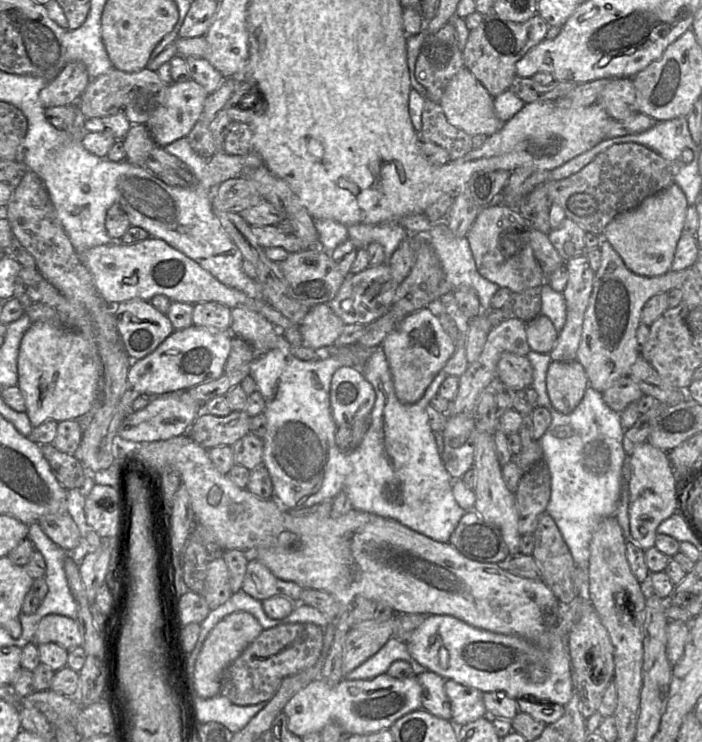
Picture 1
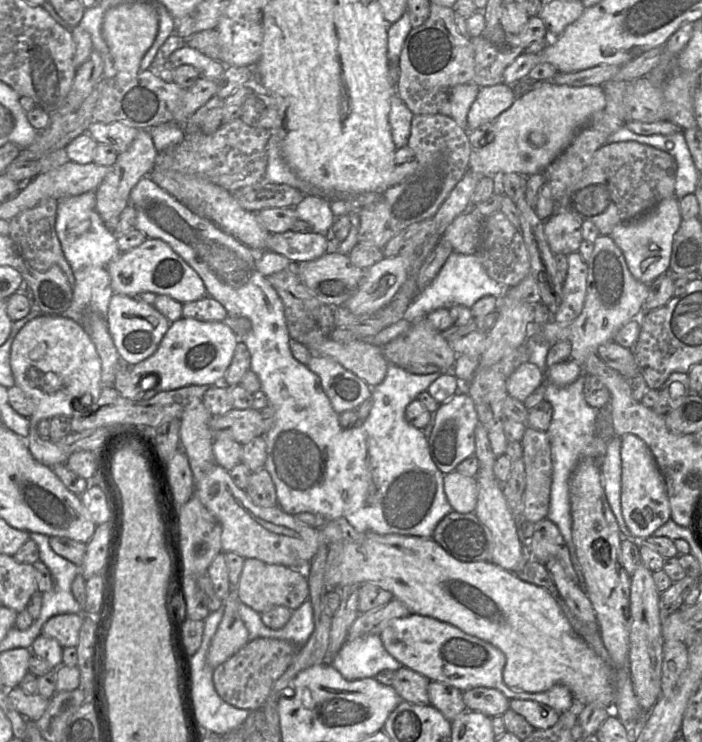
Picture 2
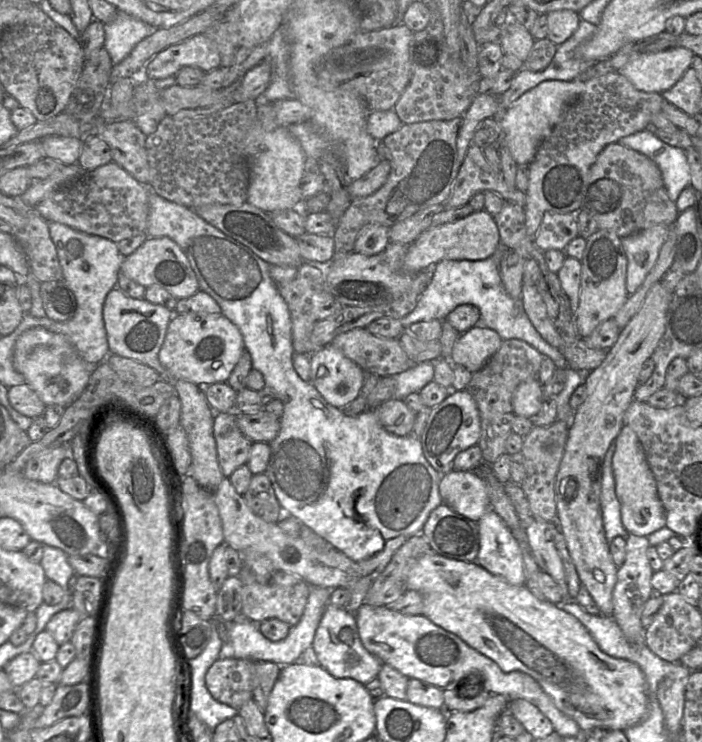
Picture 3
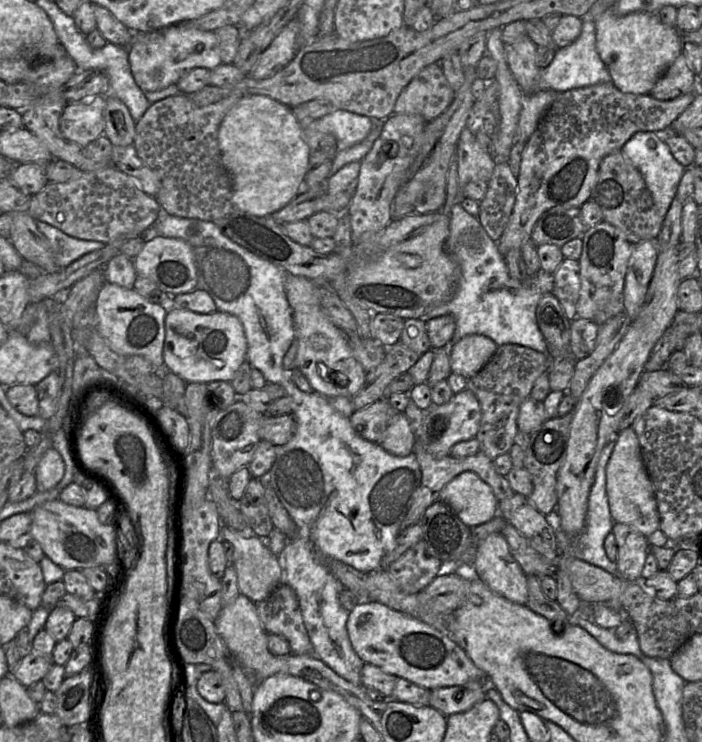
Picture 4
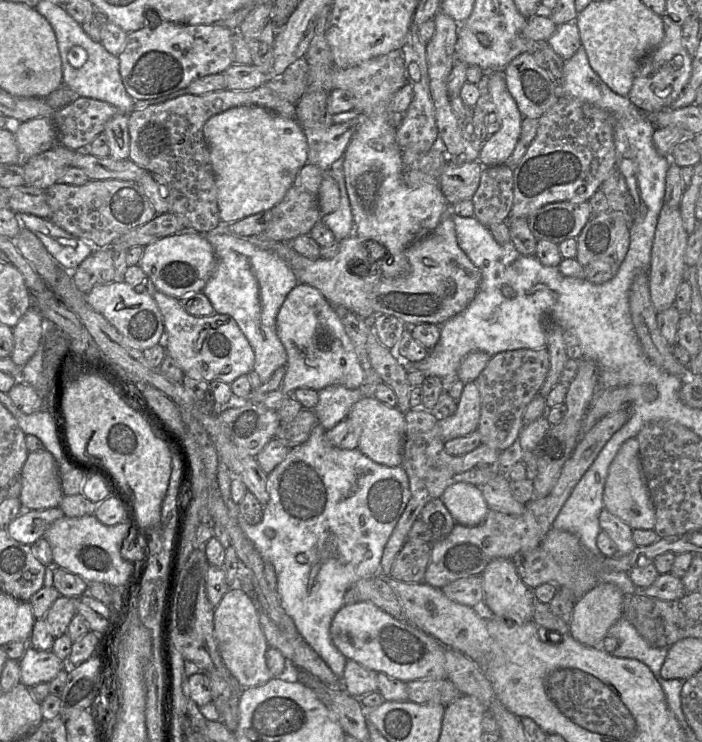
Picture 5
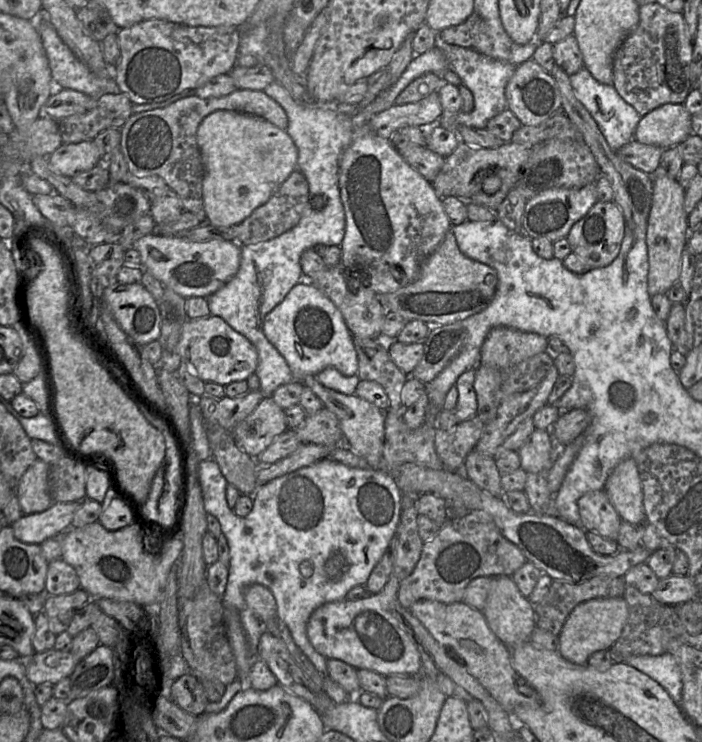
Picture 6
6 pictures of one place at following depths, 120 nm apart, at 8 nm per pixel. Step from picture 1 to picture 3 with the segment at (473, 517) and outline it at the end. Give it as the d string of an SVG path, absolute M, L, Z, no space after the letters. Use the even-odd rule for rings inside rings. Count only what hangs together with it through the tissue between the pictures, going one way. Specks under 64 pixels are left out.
M445 503L430 513L421 534L426 537L433 553L466 562L474 562L477 558L480 548L478 522L456 513Z

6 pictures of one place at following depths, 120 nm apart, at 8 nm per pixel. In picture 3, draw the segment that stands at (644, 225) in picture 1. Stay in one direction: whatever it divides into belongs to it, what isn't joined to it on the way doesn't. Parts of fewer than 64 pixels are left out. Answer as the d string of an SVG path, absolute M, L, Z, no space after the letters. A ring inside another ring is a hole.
M655 225L636 234L621 237L627 257L626 290L634 294L654 267L671 225Z

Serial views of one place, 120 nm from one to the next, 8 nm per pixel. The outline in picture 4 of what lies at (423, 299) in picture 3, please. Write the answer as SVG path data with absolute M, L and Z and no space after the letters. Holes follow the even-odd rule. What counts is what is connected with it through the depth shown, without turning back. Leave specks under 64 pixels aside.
M460 203L454 204L450 212L450 235L446 249L458 262L460 268L458 290L450 301L430 309L420 318L427 321L444 315L454 317L455 331L450 342L444 347L448 347L450 350L451 346L463 337L470 334L480 334L491 338L497 346L505 344L526 346L547 355L550 359L548 345L536 322L536 308L544 294L553 292L553 274L541 269L526 281L519 281L511 277L505 258L498 250L497 242L490 238L478 218L467 213Z

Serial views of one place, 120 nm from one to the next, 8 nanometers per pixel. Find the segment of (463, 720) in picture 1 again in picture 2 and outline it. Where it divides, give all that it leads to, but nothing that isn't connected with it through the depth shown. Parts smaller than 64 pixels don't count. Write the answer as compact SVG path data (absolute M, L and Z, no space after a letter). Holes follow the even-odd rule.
M430 681L428 696L430 705L449 721L467 710L463 701L463 691L446 683Z

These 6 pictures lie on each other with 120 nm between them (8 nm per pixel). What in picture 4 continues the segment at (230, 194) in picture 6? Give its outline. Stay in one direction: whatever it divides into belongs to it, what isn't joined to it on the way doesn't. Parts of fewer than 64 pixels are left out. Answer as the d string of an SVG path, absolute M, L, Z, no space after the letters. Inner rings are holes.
M245 96L223 118L218 146L232 182L234 210L258 217L271 216L300 193L308 168L309 148L288 106L267 96Z

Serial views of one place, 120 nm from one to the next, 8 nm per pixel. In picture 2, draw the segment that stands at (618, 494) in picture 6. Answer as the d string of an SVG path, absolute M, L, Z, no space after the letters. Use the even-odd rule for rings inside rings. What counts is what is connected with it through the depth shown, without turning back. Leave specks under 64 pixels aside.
M633 434L621 438L621 511L630 533L647 539L671 519L664 477L646 443Z

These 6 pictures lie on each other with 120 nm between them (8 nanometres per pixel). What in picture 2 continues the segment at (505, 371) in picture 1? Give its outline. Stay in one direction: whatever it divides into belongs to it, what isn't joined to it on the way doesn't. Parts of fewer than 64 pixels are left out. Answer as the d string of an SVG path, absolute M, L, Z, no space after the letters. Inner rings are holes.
M530 361L521 364L507 379L508 395L523 402L540 385L547 381L542 371Z

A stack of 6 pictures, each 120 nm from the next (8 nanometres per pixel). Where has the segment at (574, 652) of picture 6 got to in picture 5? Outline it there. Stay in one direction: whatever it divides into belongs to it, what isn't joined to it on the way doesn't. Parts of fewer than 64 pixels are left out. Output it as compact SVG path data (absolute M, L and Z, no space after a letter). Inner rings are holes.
M599 582L575 602L569 634L584 645L597 646L623 616L624 595L613 583Z

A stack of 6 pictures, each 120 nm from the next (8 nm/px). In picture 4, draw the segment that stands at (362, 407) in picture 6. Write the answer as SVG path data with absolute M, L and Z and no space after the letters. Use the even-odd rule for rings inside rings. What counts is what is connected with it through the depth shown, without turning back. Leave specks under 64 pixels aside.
M398 412L391 419L378 444L394 456L406 457L412 453L414 443L415 434L408 418L404 413Z

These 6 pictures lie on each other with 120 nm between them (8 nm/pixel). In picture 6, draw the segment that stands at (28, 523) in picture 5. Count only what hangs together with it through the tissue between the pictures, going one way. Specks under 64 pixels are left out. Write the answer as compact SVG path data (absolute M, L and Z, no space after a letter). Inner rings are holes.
M54 502L40 513L23 514L12 525L16 539L27 544L42 544L46 539L71 527L79 502Z

